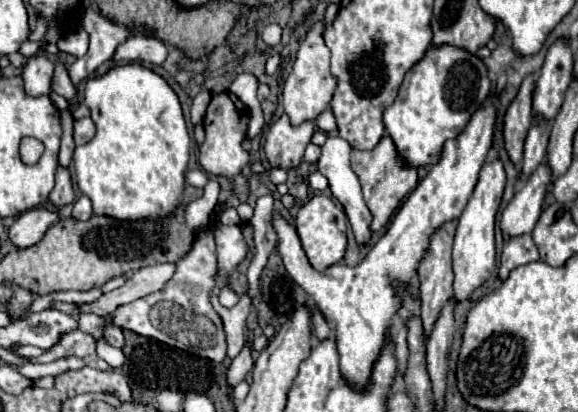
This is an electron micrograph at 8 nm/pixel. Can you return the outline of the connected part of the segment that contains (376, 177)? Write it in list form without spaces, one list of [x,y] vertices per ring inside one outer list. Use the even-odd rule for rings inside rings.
[[[386,134],[380,138],[378,146],[372,152],[360,152],[360,150],[352,150],[352,170],[356,172],[360,184],[362,184],[362,196],[364,202],[368,204],[374,220],[372,220],[372,230],[378,232],[382,230],[392,214],[396,212],[396,208],[400,206],[400,202],[416,188],[418,184],[418,170],[408,166],[404,162],[404,158],[398,154],[392,138]]]

